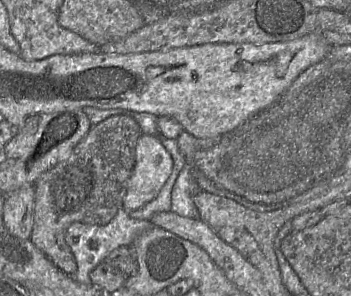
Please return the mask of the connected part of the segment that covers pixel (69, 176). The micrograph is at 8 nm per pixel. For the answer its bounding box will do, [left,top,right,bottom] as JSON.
[29,116,141,276]

